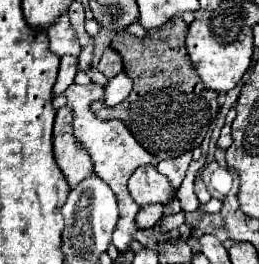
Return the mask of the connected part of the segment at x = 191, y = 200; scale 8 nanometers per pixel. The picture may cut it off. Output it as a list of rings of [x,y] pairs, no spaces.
[[[202,154],[198,160],[192,160],[192,164],[188,166],[188,174],[182,182],[182,186],[178,188],[176,192],[176,198],[180,200],[182,204],[182,212],[188,212],[188,208],[194,208],[194,206],[200,206],[196,194],[194,194],[194,178],[196,178],[196,172],[198,168],[202,168],[206,164],[206,154]]]

